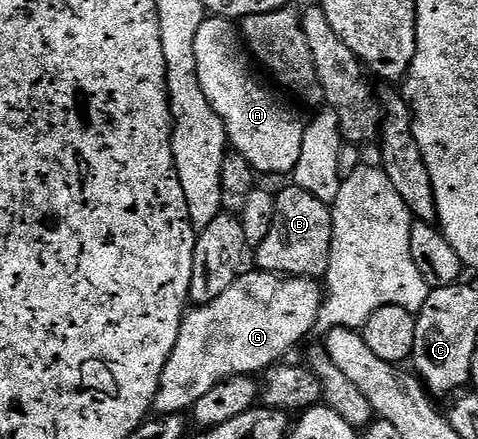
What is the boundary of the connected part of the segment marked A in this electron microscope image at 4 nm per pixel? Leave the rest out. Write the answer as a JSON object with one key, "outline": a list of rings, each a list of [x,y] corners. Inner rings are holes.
{"outline":[[[208,16],[201,23],[201,31],[197,31],[193,51],[197,55],[201,91],[205,91],[205,99],[209,99],[213,111],[221,115],[230,148],[244,157],[256,174],[291,175],[301,158],[304,122],[295,121],[294,111],[266,80],[259,81],[236,22],[226,17]]]}

